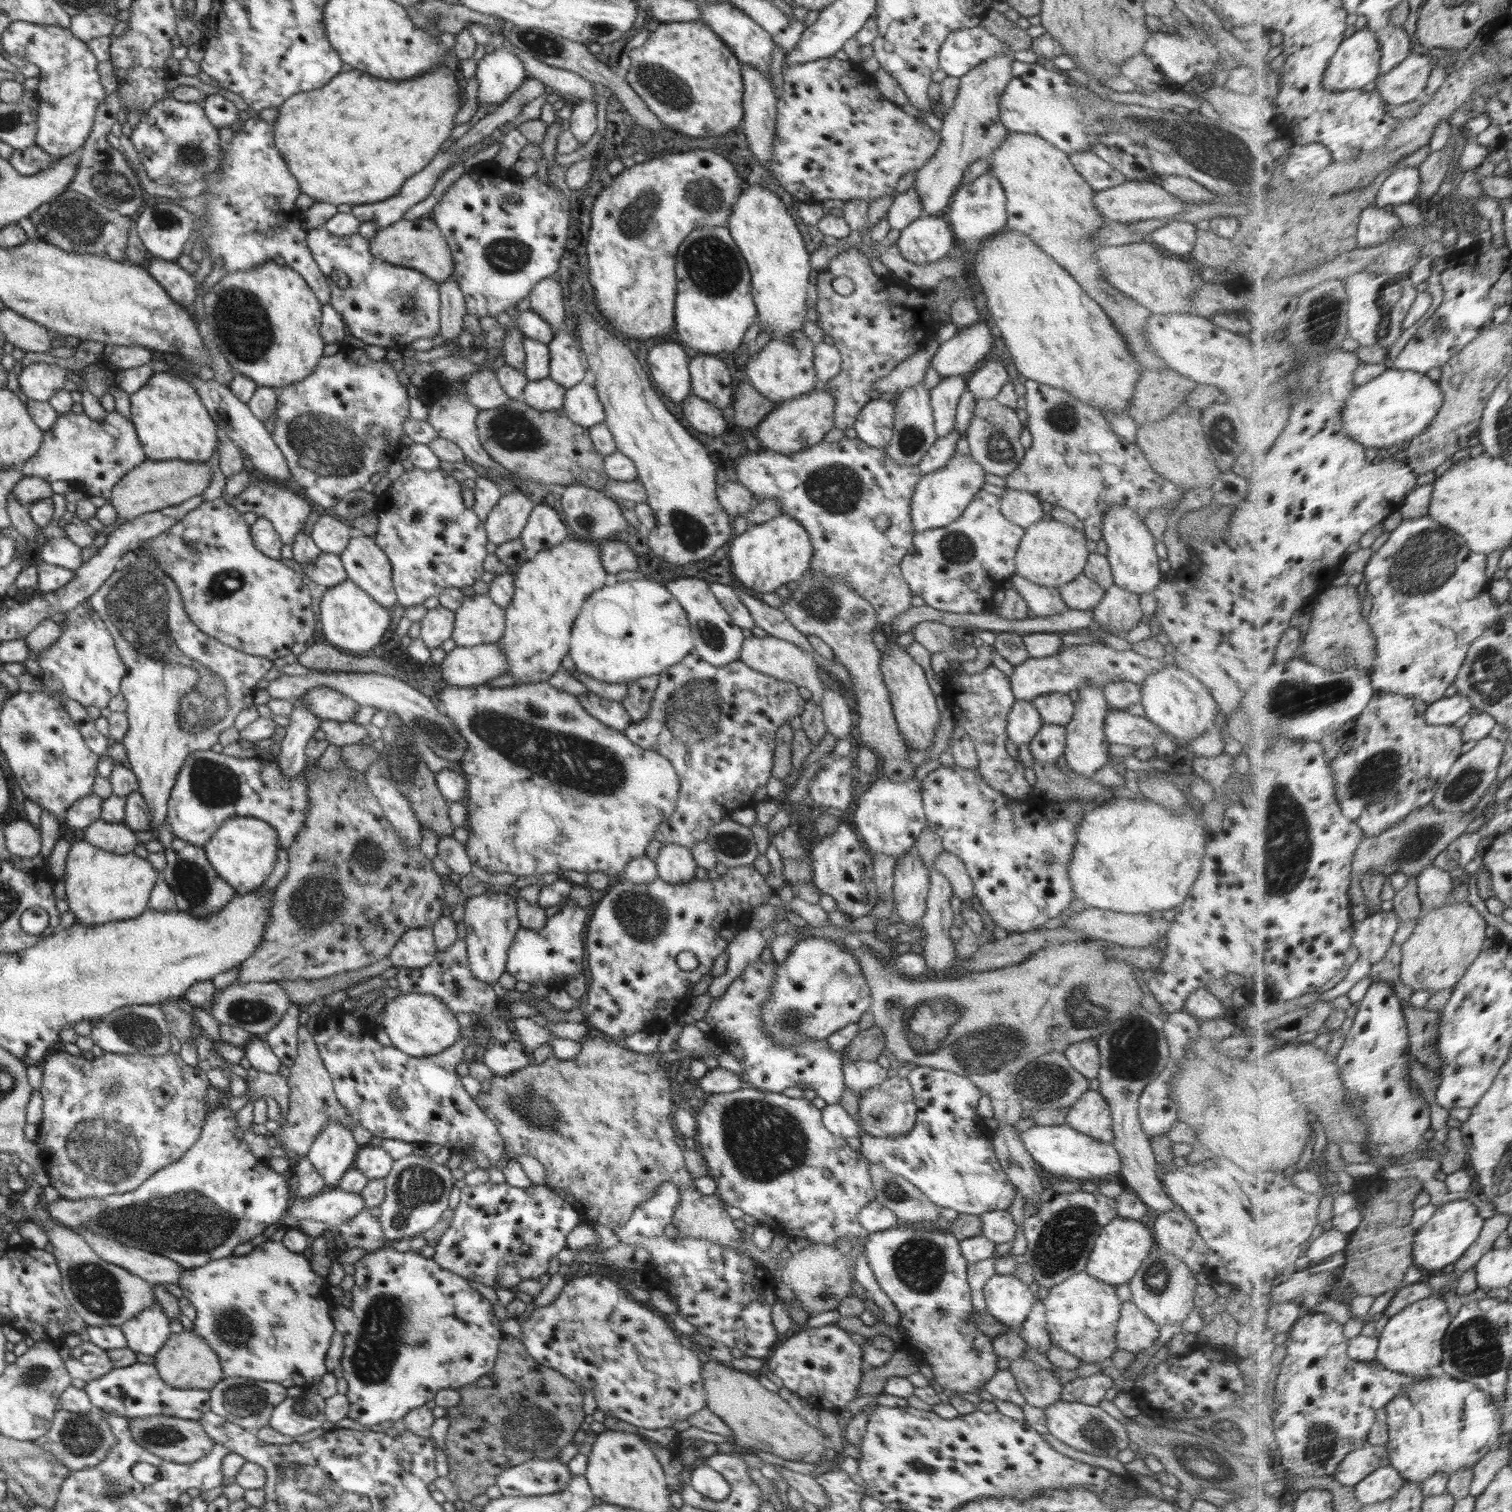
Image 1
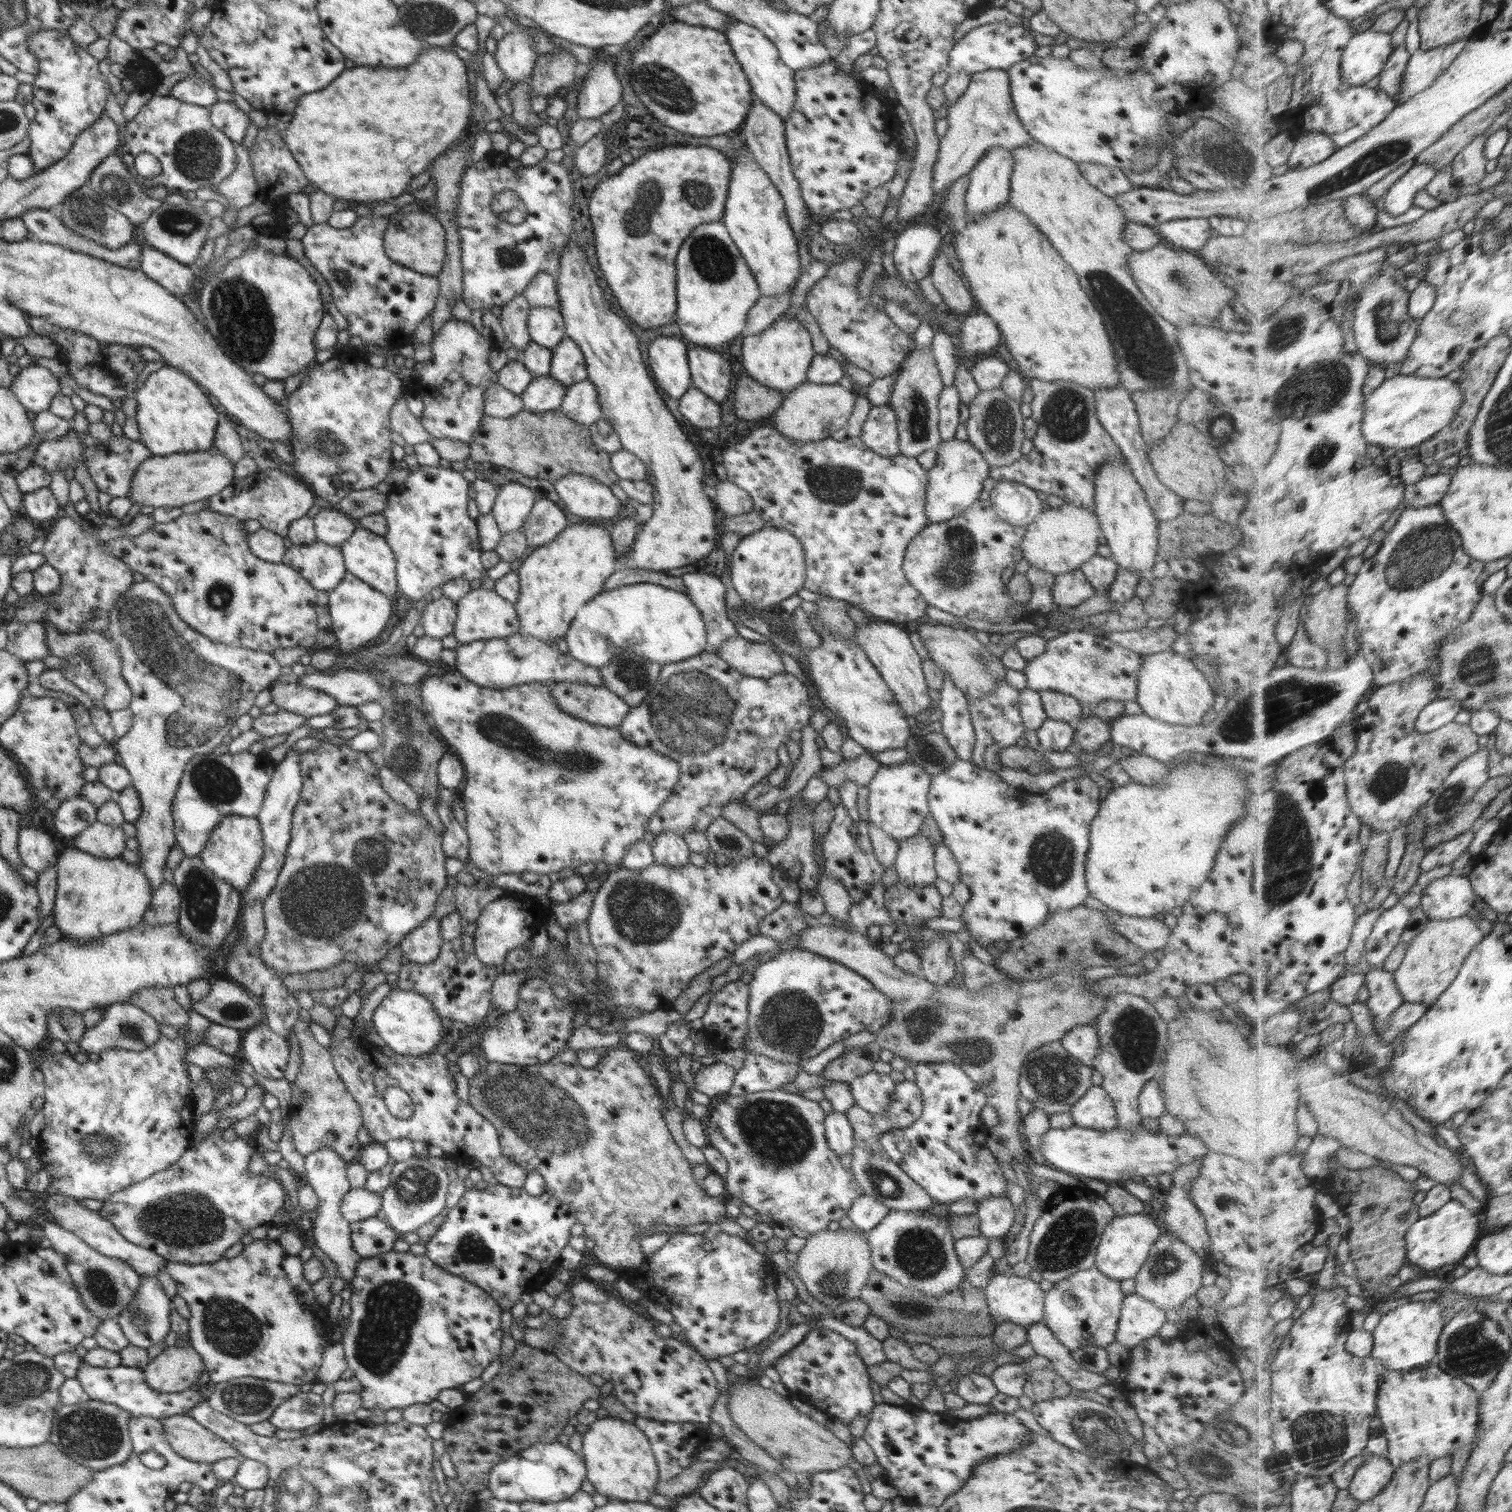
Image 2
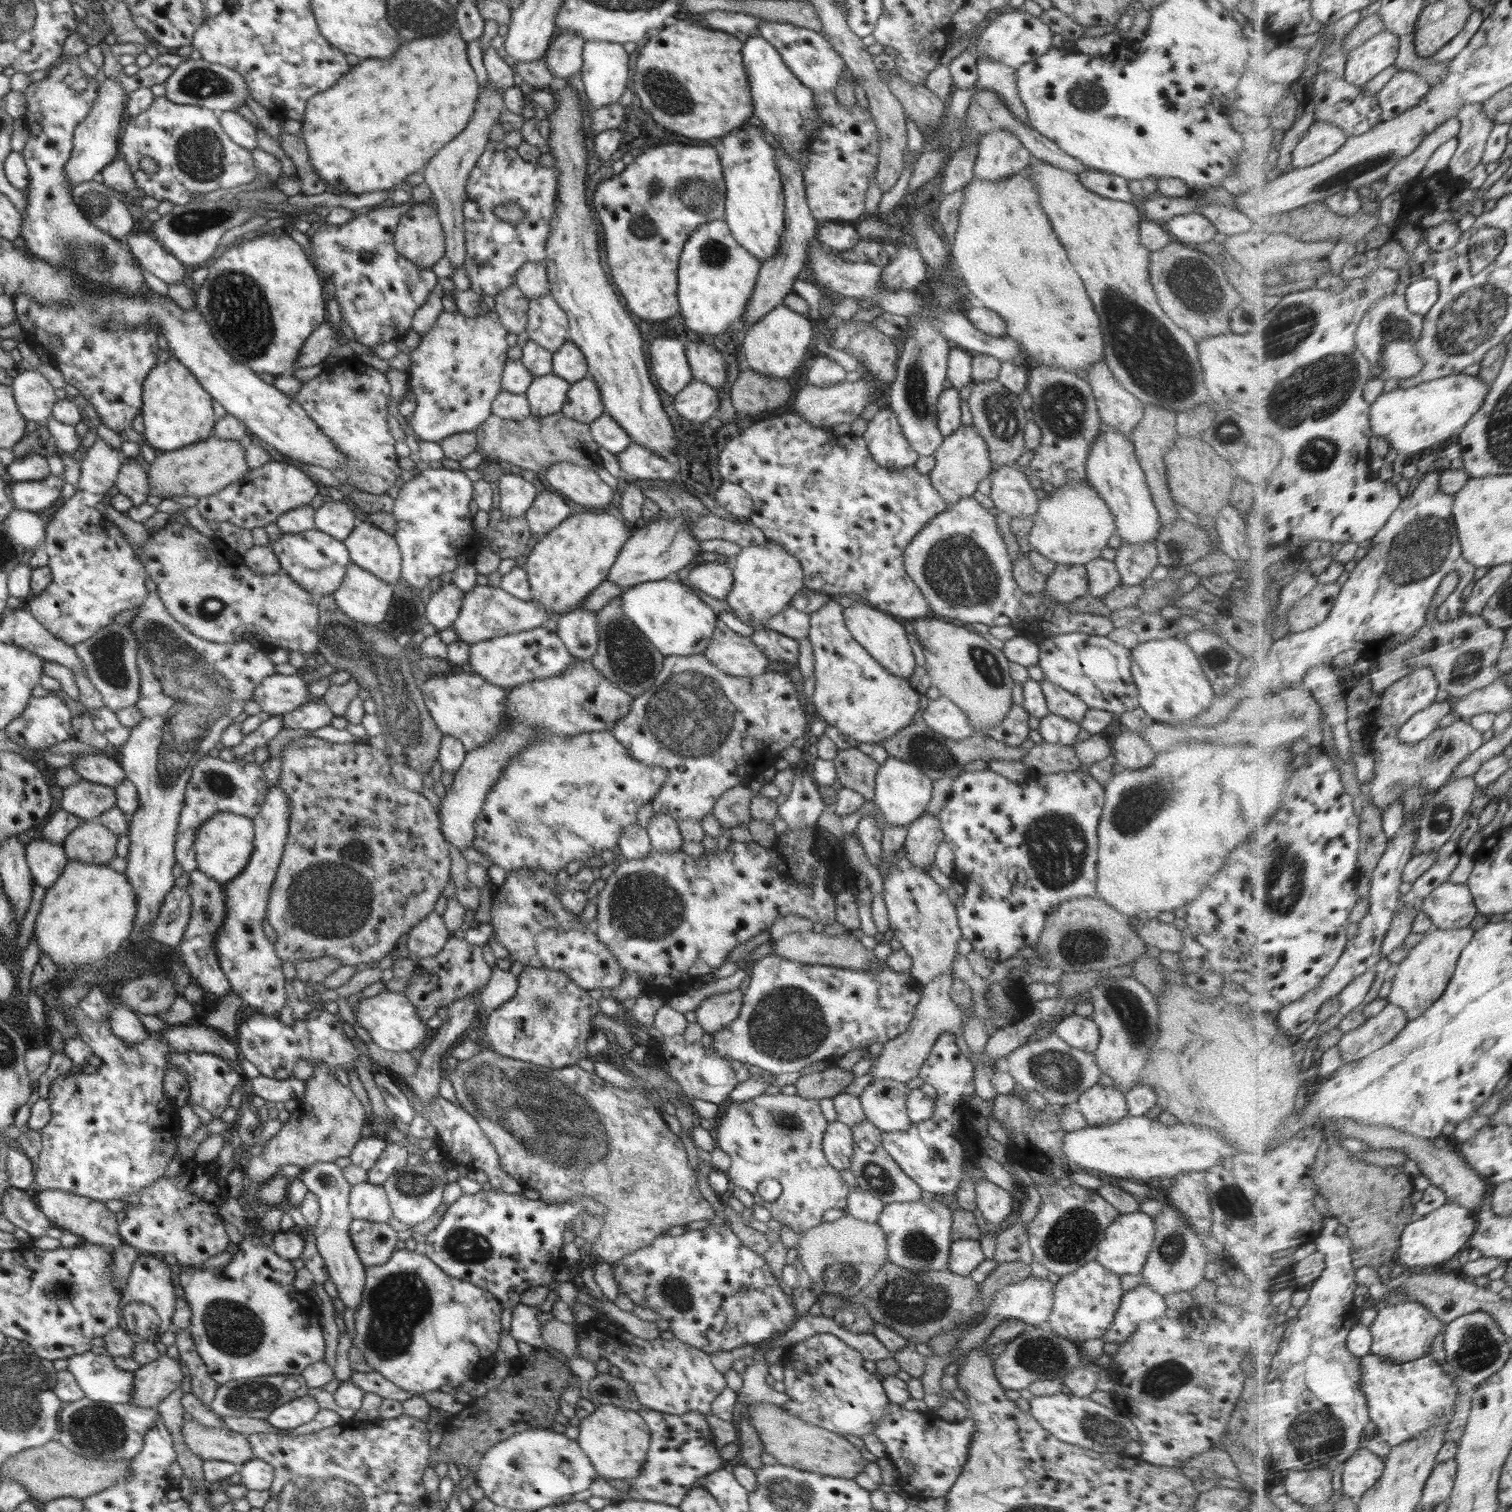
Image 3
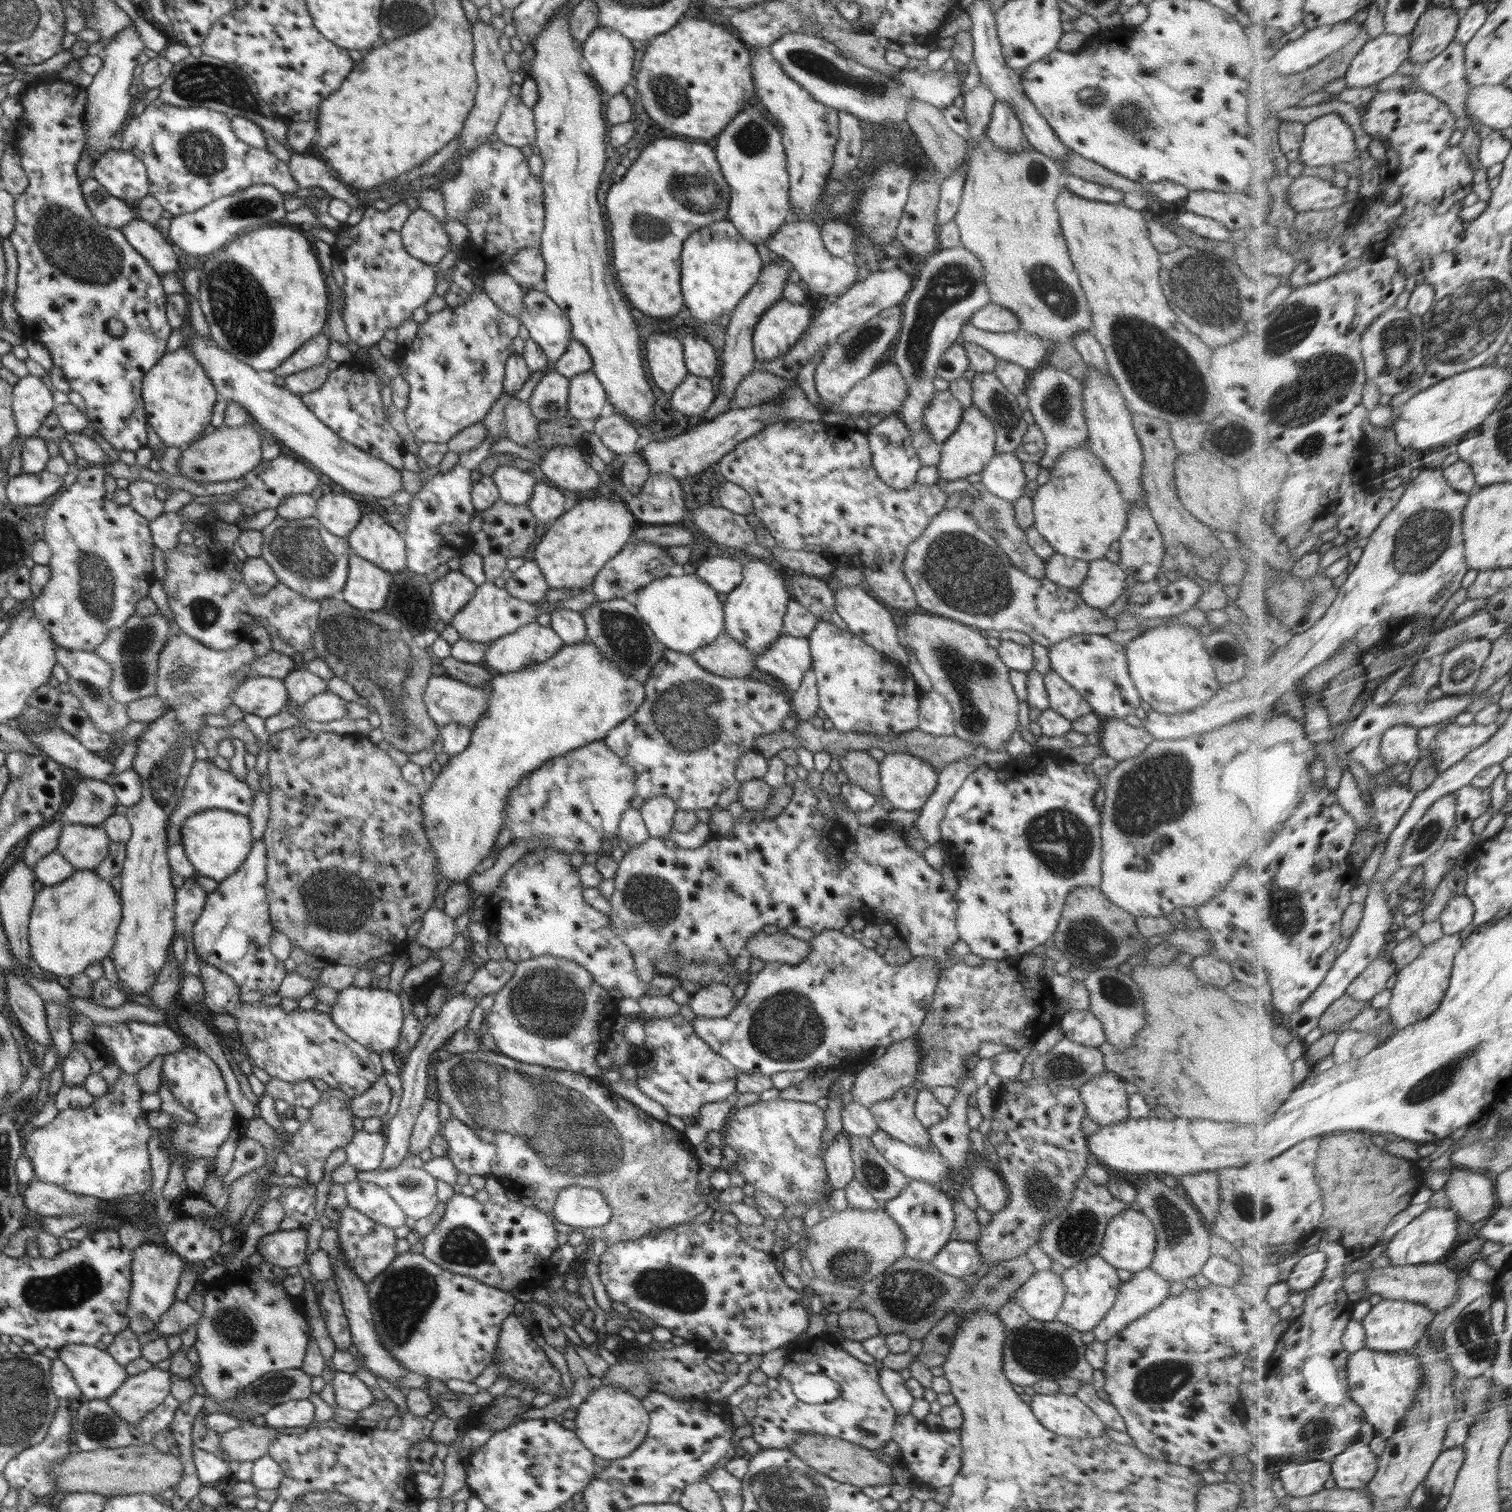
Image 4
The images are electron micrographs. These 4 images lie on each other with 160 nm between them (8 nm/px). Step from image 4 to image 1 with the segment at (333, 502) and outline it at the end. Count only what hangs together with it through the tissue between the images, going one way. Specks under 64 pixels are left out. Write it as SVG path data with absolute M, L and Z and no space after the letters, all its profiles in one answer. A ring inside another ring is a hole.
M326 511L320 512L318 521L309 535L321 552L339 556L347 548L348 542L355 533L349 523L336 516L333 517Z

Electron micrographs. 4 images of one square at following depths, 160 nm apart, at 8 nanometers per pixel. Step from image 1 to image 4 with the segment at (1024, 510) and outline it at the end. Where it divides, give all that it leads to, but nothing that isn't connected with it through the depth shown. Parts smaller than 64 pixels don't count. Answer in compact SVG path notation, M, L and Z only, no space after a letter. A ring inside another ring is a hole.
M1014 453L995 454L991 459L982 472L984 486L996 496L1015 504L1024 495L1024 486L1028 483L1023 463Z

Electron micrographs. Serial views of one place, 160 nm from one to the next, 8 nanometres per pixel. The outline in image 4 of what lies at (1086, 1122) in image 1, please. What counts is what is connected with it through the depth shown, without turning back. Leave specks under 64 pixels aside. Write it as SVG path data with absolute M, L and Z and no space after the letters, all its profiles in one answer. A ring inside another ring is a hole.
M1102 1071L1078 1088L1087 1116L1101 1127L1129 1117L1129 1094L1125 1080L1112 1071Z

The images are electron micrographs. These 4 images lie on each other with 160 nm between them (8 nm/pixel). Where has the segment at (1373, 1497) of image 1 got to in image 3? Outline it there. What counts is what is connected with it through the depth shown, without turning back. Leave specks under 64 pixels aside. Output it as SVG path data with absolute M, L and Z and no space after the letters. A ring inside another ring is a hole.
M1365 1445L1341 1467L1342 1491L1350 1497L1362 1498L1378 1484L1386 1467L1387 1459L1372 1452L1372 1449L1368 1449Z

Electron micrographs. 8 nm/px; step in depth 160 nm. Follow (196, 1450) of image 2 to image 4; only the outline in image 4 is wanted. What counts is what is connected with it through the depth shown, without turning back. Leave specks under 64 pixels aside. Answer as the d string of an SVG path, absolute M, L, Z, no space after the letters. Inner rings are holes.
M246 1424L218 1436L220 1436L220 1446L230 1460L253 1462L267 1454L272 1441L278 1435L276 1429L272 1427L260 1428L260 1426Z

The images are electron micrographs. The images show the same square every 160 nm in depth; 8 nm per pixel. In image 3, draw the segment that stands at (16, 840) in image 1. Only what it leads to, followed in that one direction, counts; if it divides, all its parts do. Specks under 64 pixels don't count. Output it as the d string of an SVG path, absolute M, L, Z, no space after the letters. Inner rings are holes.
M46 839L30 841L25 847L25 857L33 883L46 890L58 880L68 861L62 844L52 844Z

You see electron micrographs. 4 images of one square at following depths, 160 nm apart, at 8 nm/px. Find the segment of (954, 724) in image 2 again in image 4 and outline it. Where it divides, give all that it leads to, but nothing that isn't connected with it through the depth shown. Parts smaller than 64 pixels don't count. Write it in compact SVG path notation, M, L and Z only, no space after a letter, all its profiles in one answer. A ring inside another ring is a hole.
M923 692L919 704L918 729L934 736L955 734L953 710L945 696L939 692Z

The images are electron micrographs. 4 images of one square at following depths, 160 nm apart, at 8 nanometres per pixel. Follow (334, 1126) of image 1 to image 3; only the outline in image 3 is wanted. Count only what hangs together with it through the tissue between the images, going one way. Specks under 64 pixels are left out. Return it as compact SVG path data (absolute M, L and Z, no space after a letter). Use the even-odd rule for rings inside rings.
M318 1162L308 1171L300 1173L301 1181L319 1200L320 1216L313 1227L316 1246L325 1262L330 1280L335 1284L337 1297L345 1304L345 1308L357 1310L362 1300L365 1287L365 1270L367 1269L352 1242L350 1229L353 1216L349 1209L349 1192L351 1184L344 1177L342 1169L333 1162Z

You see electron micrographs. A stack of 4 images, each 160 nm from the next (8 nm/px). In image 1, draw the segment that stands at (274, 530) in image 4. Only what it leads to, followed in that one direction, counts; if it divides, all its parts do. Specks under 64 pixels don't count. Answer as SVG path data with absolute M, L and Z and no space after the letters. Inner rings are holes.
M321 552L316 563L303 567L305 575L323 589L333 587L347 579L347 574L339 556Z

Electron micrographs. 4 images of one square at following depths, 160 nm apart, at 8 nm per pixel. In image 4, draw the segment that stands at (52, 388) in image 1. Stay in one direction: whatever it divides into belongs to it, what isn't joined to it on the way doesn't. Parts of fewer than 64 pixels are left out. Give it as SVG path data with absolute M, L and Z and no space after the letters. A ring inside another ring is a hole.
M33 375L19 378L18 382L13 385L12 409L16 429L20 437L33 437L38 433L38 429L45 422L46 418L55 409L52 391L43 383L43 379Z

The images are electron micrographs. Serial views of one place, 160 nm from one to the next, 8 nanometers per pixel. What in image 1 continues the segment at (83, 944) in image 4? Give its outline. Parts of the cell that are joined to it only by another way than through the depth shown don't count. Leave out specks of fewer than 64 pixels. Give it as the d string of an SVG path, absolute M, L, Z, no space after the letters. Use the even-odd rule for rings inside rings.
M84 839L76 841L69 848L64 870L66 871L63 876L66 885L66 899L62 906L76 915L76 923L86 927L94 927L111 921L134 919L140 916L147 910L154 885L161 877L148 859L138 857L134 852L123 855L106 852L92 846Z

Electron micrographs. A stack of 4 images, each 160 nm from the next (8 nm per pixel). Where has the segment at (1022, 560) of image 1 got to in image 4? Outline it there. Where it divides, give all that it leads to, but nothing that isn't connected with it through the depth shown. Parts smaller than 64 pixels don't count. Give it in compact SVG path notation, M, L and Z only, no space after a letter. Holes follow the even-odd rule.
M1089 446L1072 448L1057 459L1052 468L1052 478L1047 484L1036 487L1037 491L1032 499L1036 532L1054 548L1056 554L1088 562L1104 559L1104 555L1111 550L1112 543L1120 539L1127 525L1127 504L1120 487L1116 480L1112 480L1099 458L1090 452Z

